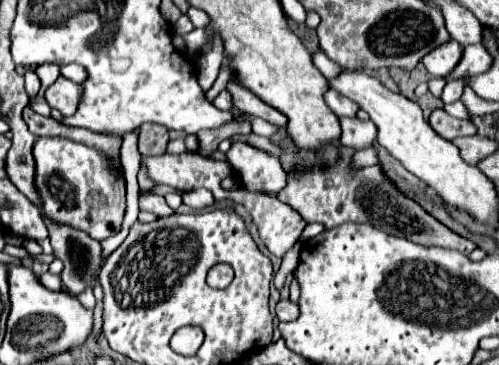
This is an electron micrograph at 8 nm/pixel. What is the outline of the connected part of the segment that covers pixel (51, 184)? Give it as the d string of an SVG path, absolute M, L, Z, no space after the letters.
M39 137L35 141L33 155L35 155L35 165L37 165L35 183L43 197L43 207L45 207L45 213L49 215L49 219L83 229L97 241L103 241L109 235L119 231L119 225L121 225L121 219L125 213L125 183L117 177L115 167L107 161L105 155L101 155L99 151L95 151L87 145L73 143L73 141L61 139L61 137Z

